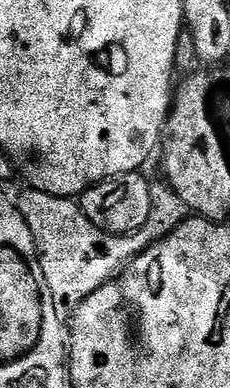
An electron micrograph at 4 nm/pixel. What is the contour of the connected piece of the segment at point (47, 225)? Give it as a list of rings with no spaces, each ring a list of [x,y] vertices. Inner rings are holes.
[[[155,184],[154,210],[148,223],[134,233],[119,235],[96,227],[82,210],[77,200],[48,195],[39,189],[27,188],[22,201],[17,202],[18,212],[26,218],[38,245],[40,267],[44,267],[44,279],[48,279],[48,291],[59,314],[74,315],[94,294],[111,284],[130,262],[146,249],[166,240],[180,222],[187,220],[186,204],[176,195],[169,184]]]

